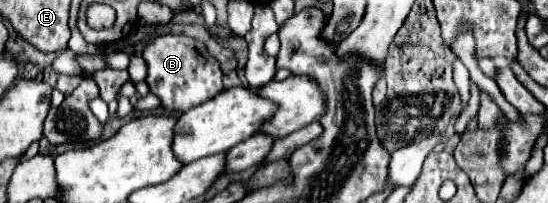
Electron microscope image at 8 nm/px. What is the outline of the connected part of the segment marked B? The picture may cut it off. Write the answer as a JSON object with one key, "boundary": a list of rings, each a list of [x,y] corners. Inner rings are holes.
{"boundary":[[[163,35],[152,39],[152,43],[142,51],[142,57],[148,63],[146,83],[150,91],[162,101],[162,107],[174,111],[188,111],[214,95],[218,95],[222,87],[222,71],[214,57],[210,57],[204,43],[198,43],[185,35]]]}

